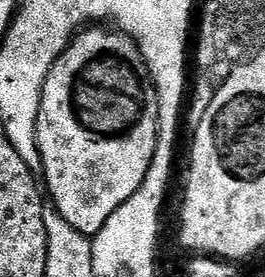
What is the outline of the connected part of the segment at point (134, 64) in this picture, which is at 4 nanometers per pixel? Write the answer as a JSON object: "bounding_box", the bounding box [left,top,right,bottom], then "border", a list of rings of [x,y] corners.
{"bounding_box":[38,26,158,237],"border":[[[90,26],[79,32],[52,66],[38,107],[40,172],[53,209],[80,234],[94,237],[108,218],[112,218],[112,214],[116,214],[116,210],[120,210],[120,206],[140,190],[154,161],[157,145],[158,95],[136,42],[106,26]]]}

